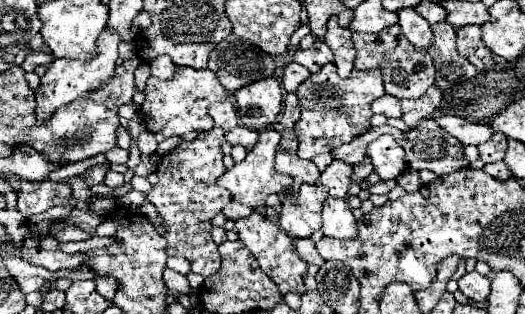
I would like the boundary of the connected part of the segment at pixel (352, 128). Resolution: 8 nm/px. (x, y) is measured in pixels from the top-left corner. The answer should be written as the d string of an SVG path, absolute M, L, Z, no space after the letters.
M325 64L319 72L311 74L299 88L299 108L301 120L295 130L299 136L299 158L315 158L317 154L331 152L335 146L351 142L355 136L365 134L371 124L371 102L383 96L383 78L381 70L353 70L349 78L339 78L335 64Z

